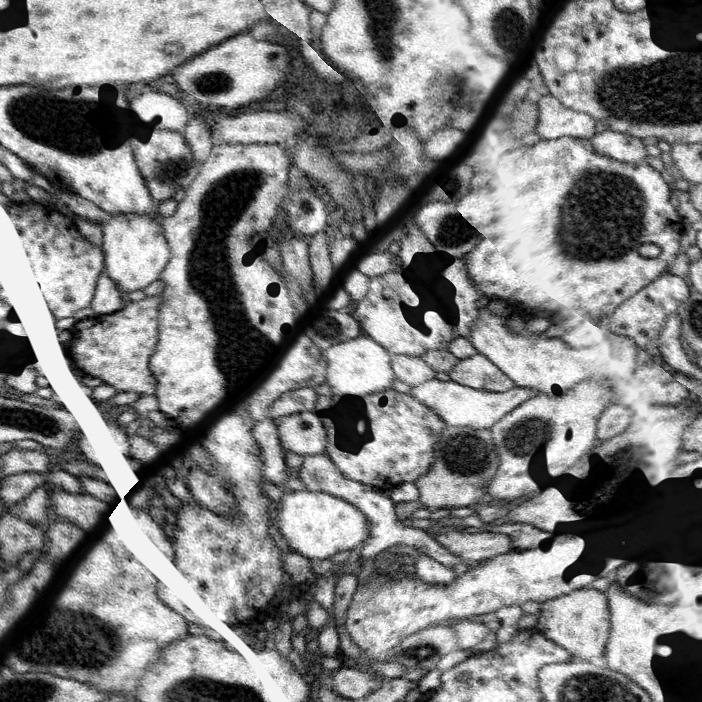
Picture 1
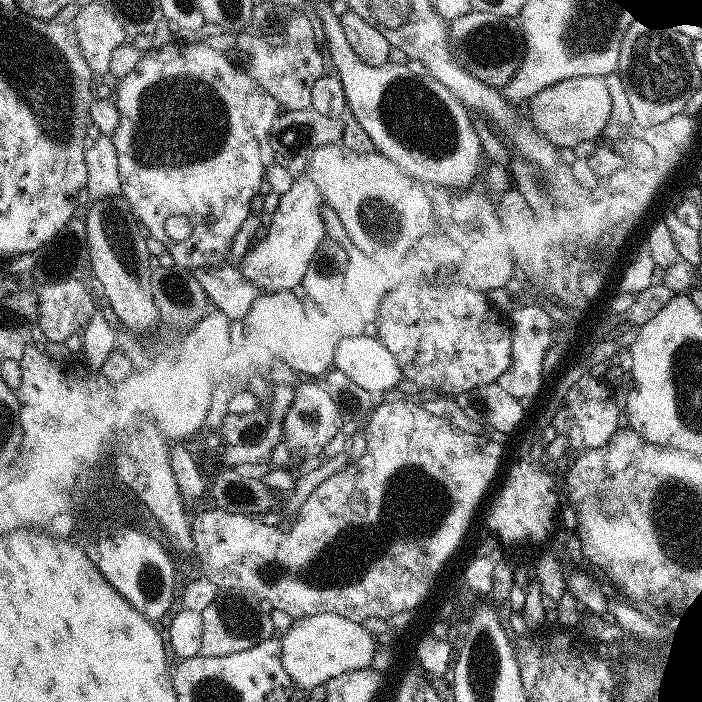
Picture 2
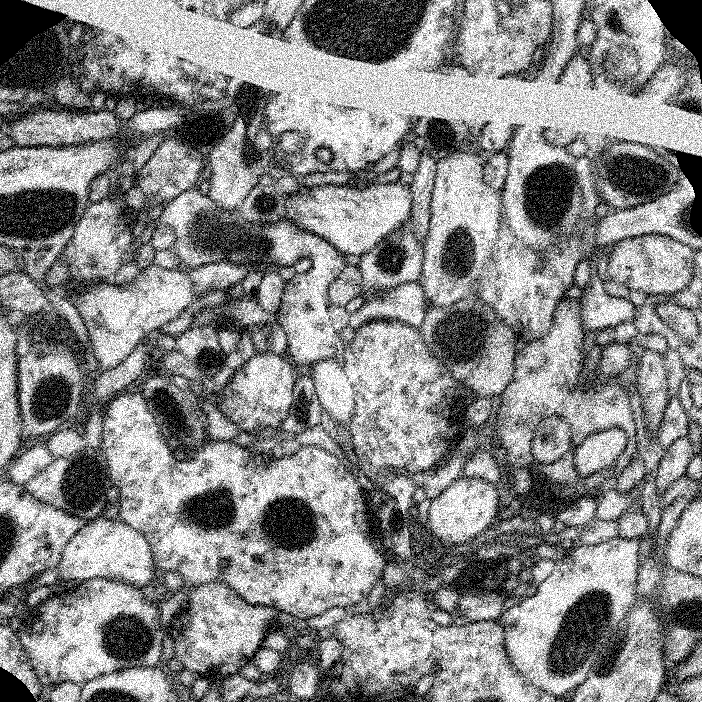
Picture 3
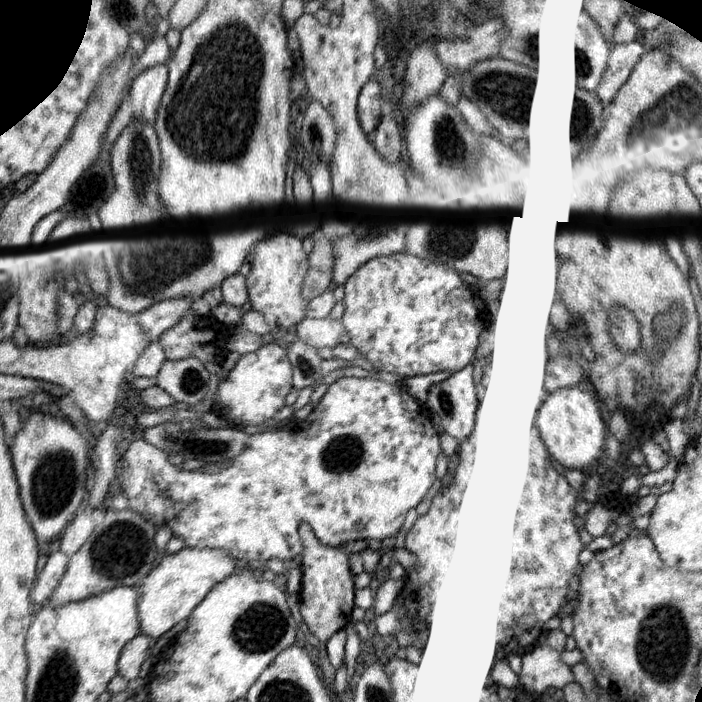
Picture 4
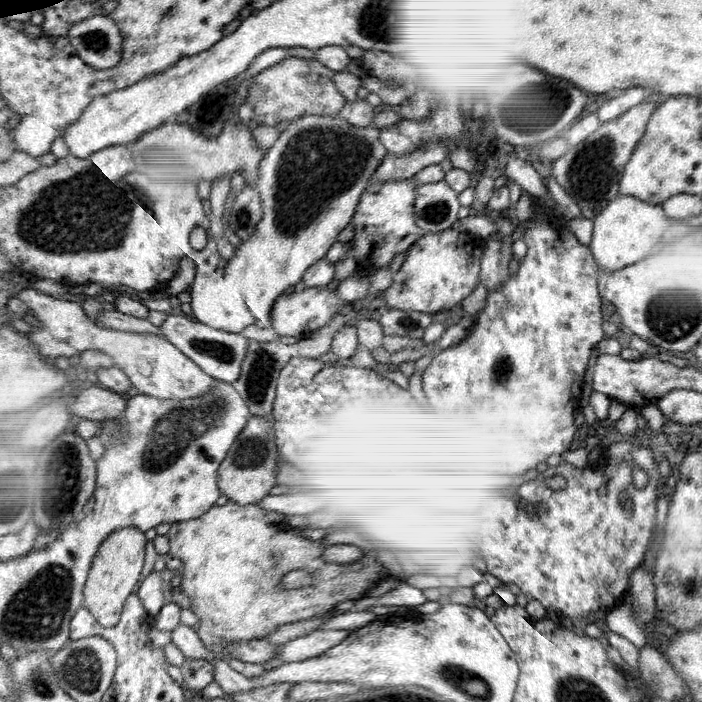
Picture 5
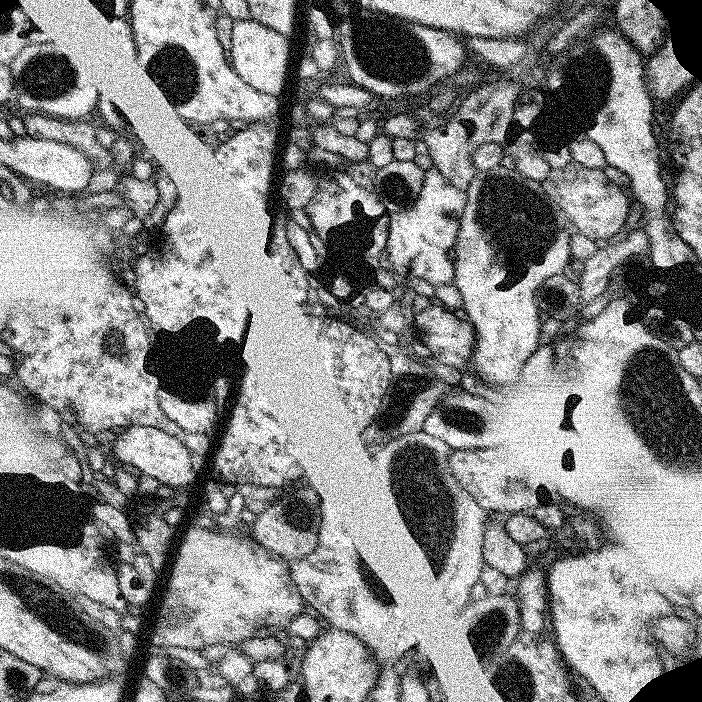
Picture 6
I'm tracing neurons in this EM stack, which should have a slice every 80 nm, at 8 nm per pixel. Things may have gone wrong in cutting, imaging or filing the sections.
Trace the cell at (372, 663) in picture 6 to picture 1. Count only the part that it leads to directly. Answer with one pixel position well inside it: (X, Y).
(577, 620)

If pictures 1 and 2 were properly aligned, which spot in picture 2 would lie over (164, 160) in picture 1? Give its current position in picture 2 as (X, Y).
(234, 625)

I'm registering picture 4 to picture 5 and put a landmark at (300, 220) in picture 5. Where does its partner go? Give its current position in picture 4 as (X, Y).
(188, 253)

